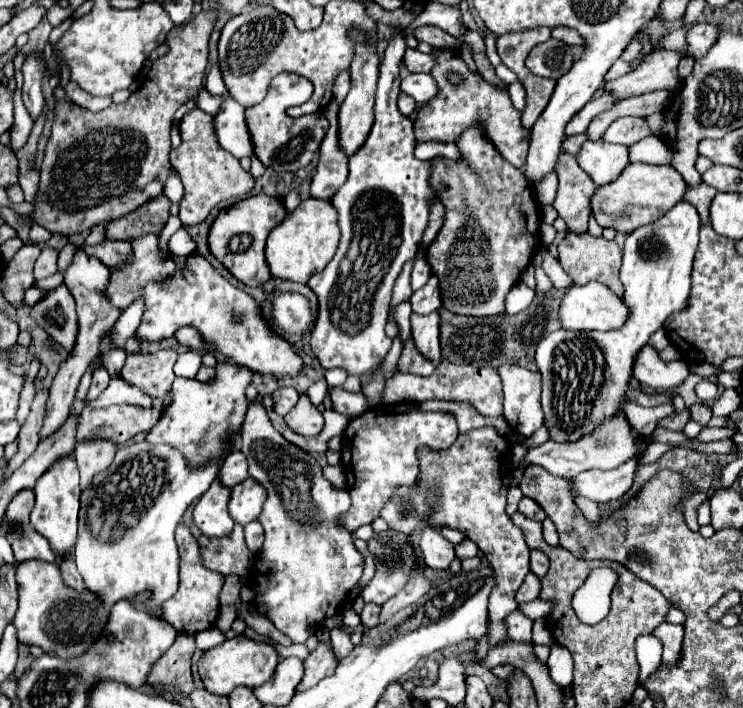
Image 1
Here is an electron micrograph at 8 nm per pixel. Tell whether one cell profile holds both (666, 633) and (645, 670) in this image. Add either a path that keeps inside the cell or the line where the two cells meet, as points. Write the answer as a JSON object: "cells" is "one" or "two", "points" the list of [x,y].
{"cells":"two","points":[[652,633],[662,643],[663,646],[661,665]]}

